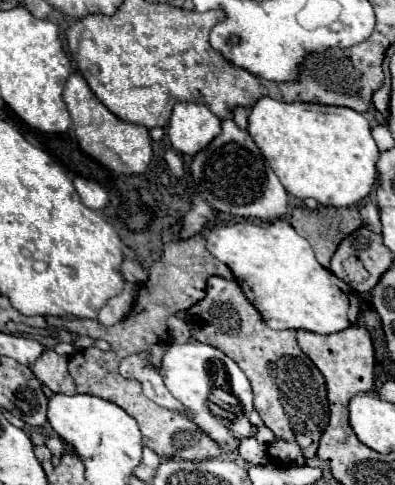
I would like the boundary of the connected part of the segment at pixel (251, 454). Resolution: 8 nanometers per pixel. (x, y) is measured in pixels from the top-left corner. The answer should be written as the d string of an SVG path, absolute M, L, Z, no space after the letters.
M254 436L244 438L242 446L238 448L238 454L248 462L248 464L268 464L268 450L264 444L256 442Z

